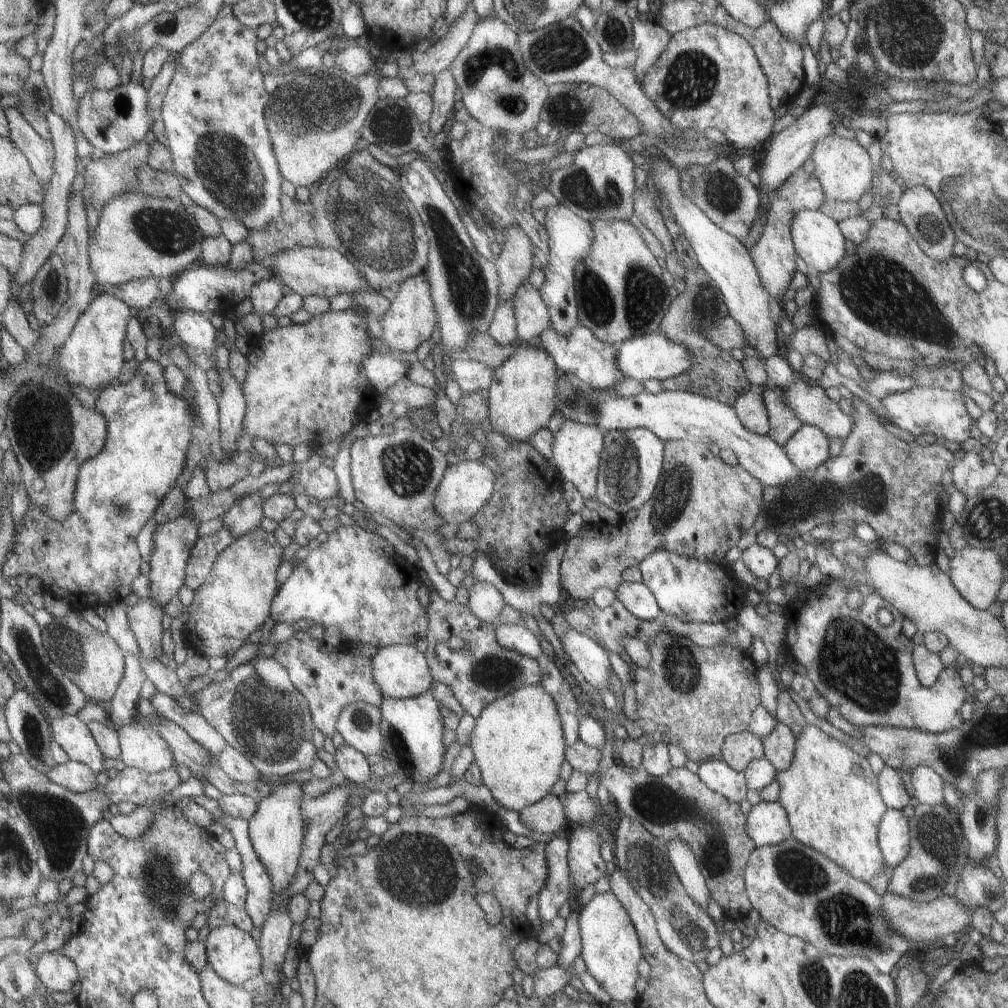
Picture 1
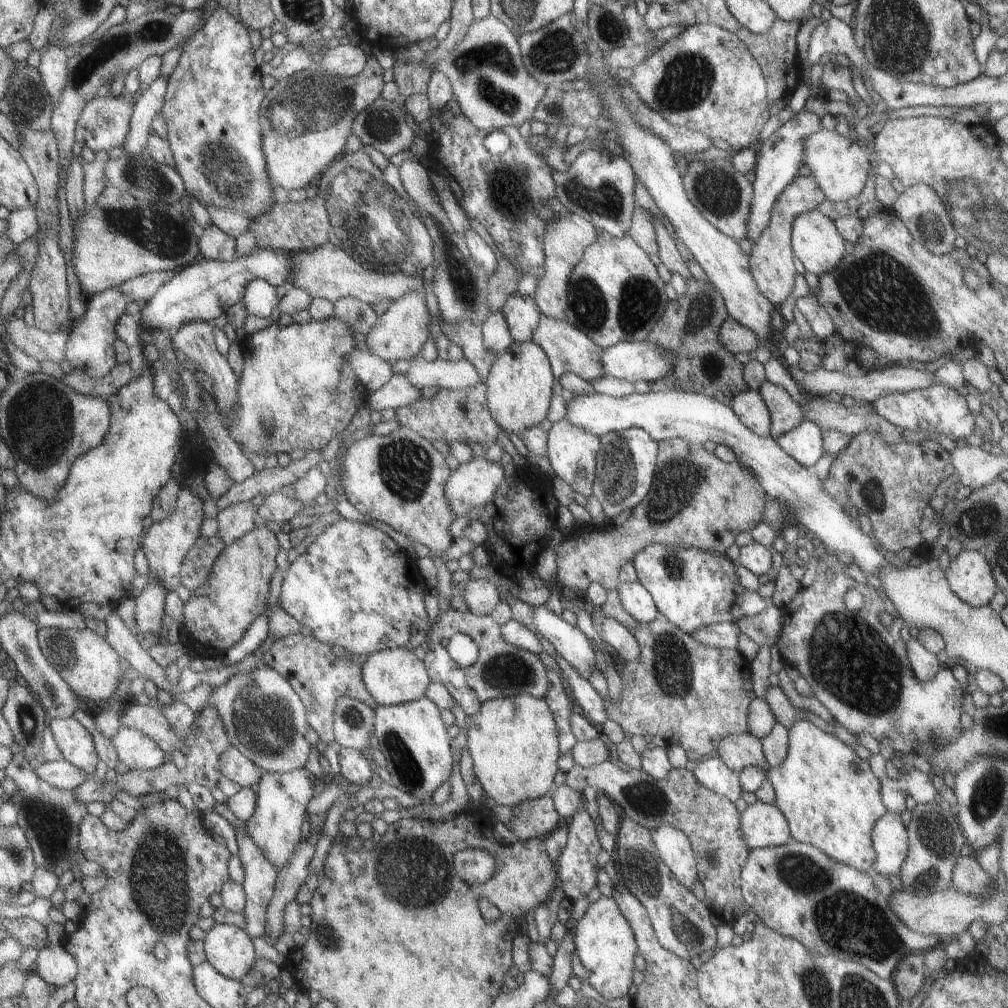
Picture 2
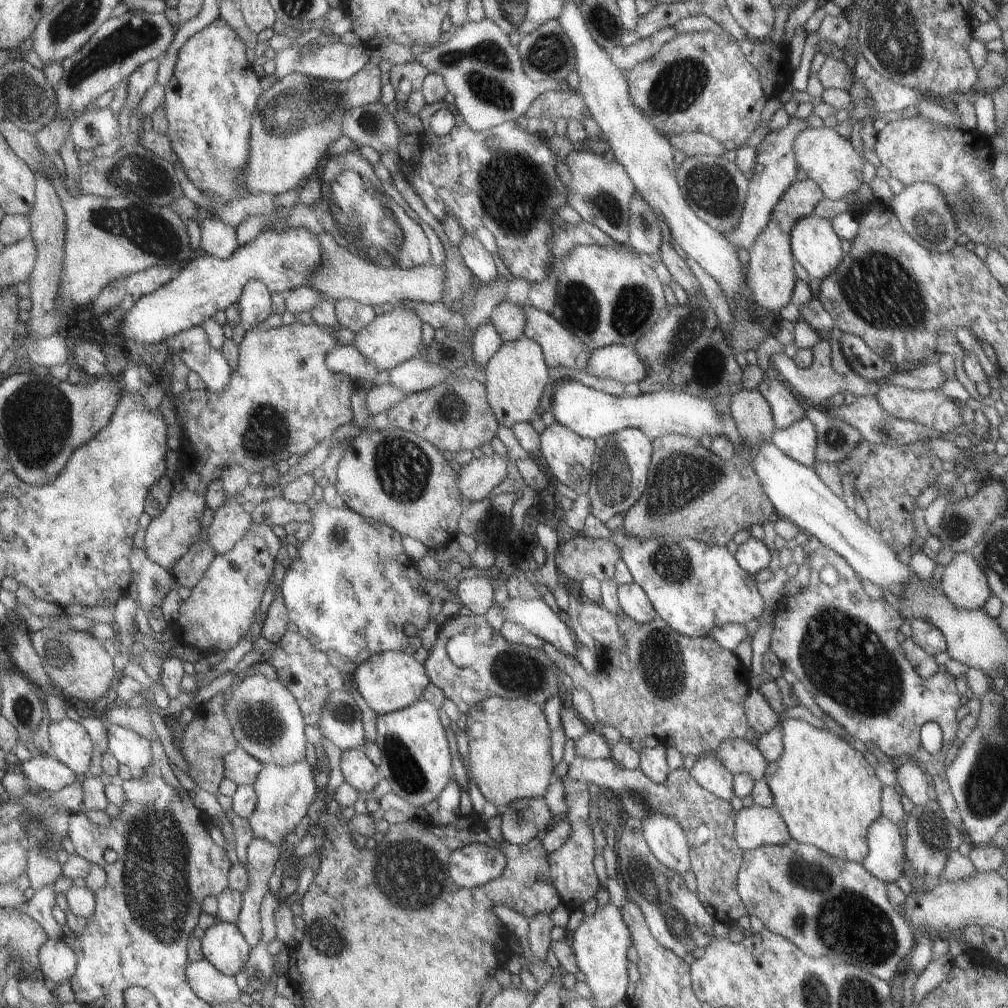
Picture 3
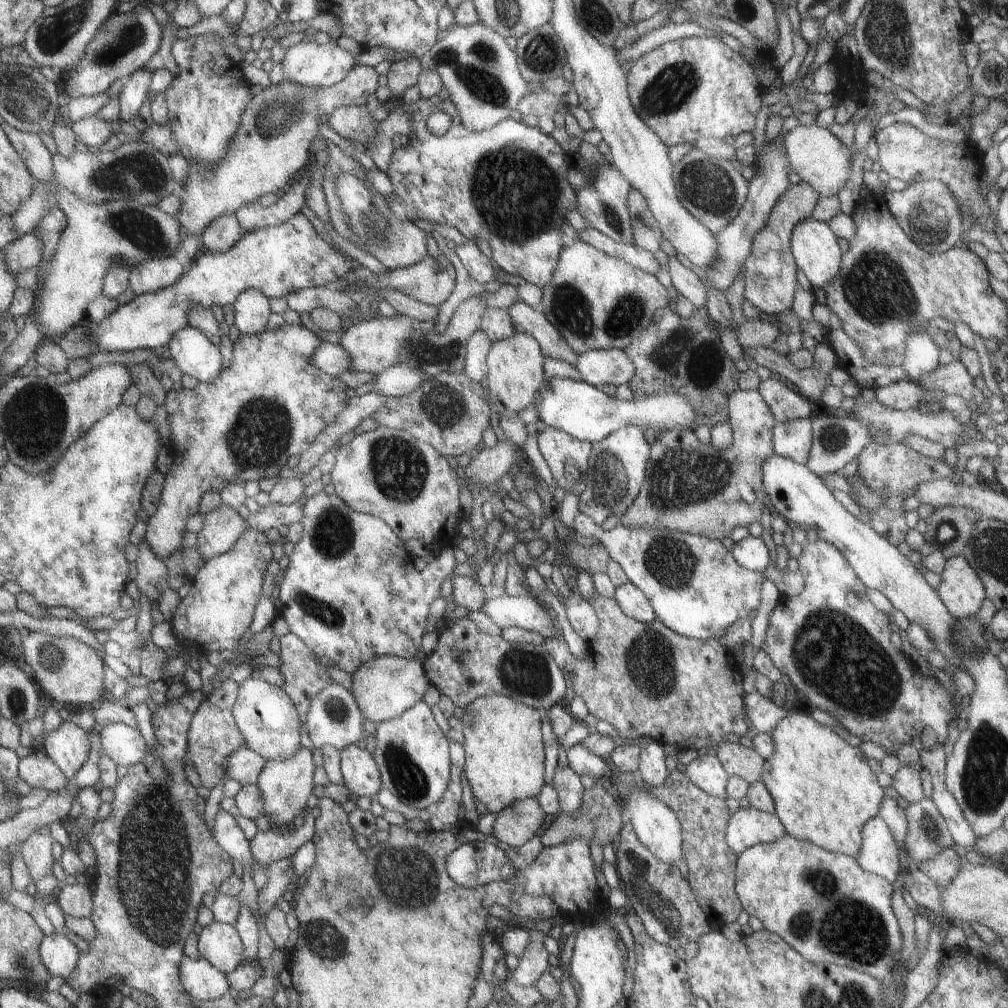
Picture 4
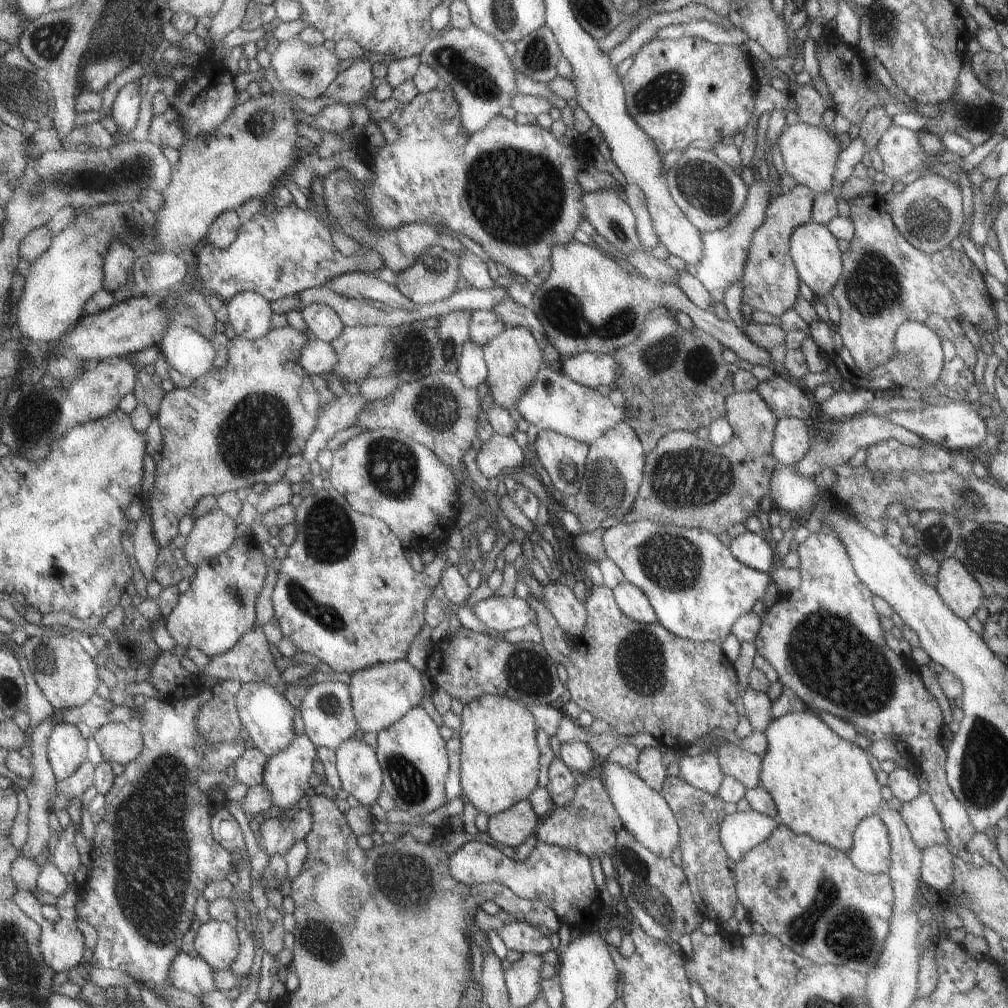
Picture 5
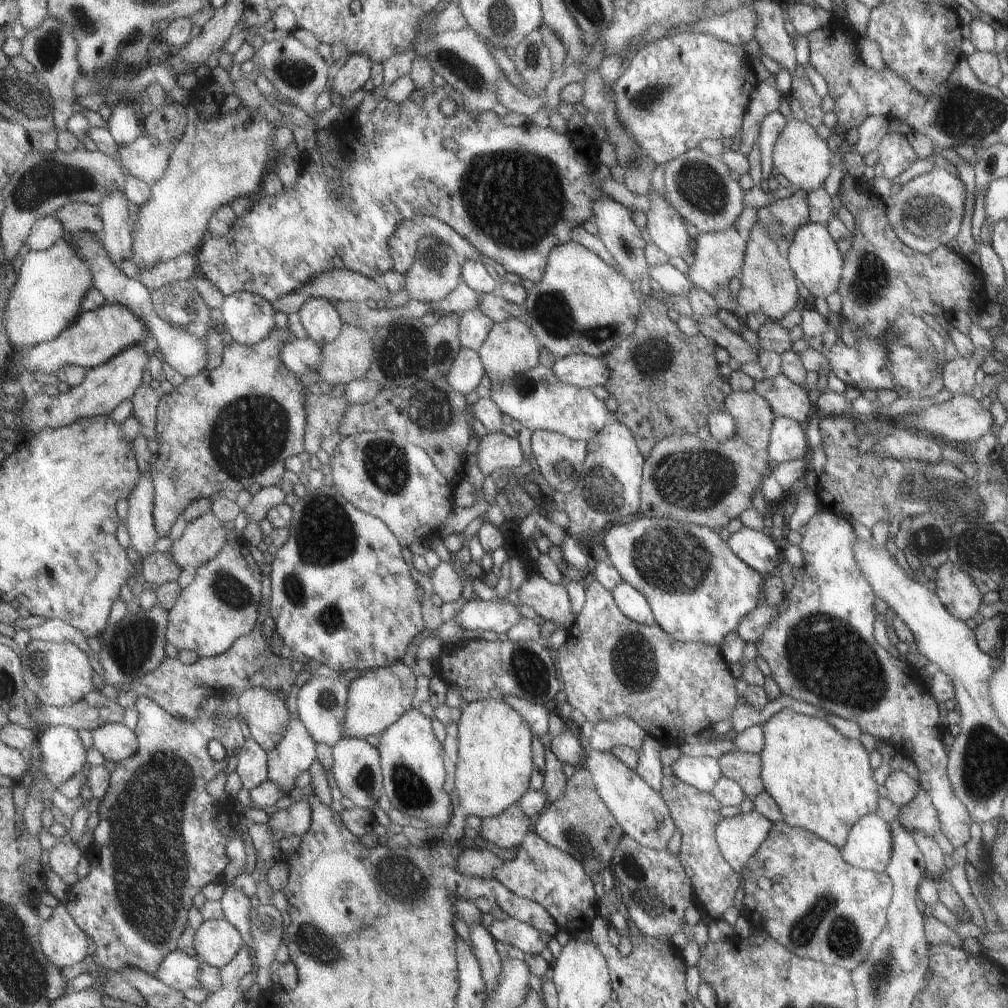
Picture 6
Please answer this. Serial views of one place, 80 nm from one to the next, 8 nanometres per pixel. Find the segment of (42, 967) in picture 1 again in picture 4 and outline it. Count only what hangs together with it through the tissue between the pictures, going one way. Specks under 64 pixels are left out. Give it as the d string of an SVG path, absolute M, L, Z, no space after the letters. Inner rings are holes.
M67 928L60 933L45 935L40 946L40 956L43 964L53 976L66 979L78 967L82 953L79 948L65 936Z

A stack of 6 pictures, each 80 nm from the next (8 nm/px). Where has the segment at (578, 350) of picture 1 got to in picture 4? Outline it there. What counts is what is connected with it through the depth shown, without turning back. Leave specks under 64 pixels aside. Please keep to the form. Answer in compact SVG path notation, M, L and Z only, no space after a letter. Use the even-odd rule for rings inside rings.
M516 301L508 308L511 313L515 332L529 333L541 345L543 356L573 365L578 354L566 343L558 329L543 316L524 302Z

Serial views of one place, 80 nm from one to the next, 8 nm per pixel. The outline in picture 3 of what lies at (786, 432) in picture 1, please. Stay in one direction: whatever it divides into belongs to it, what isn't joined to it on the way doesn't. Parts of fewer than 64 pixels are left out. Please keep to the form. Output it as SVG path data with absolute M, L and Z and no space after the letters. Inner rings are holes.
M764 377L756 390L769 406L774 429L785 428L804 418L799 397L783 382L776 378Z

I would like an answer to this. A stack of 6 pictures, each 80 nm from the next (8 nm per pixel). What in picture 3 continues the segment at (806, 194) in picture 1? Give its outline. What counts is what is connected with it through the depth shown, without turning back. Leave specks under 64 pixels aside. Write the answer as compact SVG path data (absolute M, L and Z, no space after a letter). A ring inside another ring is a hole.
M807 178L806 180L794 181L777 200L771 210L769 223L759 232L751 244L751 248L747 250L749 260L747 260L747 269L744 275L749 301L759 308L767 310L769 314L783 308L791 300L791 294L797 280L789 245L791 228L797 220L809 216L813 207L823 197L813 180Z

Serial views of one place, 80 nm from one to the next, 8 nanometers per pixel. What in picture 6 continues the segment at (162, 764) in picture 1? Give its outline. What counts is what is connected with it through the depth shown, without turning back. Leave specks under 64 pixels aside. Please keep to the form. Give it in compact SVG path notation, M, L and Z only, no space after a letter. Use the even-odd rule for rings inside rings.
M105 723L91 733L98 752L116 764L132 757L140 747L135 730L122 723Z

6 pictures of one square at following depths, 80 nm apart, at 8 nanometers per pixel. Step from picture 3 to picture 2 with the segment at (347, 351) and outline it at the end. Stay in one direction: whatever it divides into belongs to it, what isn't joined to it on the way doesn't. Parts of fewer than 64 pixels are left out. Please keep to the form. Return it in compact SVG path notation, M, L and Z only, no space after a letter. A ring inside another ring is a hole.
M353 349L346 360L366 386L367 395L385 386L393 377L393 364L372 350Z

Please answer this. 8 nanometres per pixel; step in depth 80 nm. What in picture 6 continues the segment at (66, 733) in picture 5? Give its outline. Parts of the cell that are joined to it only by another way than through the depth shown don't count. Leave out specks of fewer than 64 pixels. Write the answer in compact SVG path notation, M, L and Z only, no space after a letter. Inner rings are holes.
M65 725L45 728L37 740L42 752L42 771L55 786L61 786L86 766L87 747L77 729Z

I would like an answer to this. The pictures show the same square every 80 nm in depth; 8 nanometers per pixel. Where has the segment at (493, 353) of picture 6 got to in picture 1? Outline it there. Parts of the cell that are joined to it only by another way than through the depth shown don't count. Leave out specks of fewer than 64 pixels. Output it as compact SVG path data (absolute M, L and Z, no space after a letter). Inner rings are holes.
M518 344L514 354L495 371L495 378L488 390L490 400L490 426L502 435L519 442L531 439L545 428L547 420L555 412L554 360L543 349Z

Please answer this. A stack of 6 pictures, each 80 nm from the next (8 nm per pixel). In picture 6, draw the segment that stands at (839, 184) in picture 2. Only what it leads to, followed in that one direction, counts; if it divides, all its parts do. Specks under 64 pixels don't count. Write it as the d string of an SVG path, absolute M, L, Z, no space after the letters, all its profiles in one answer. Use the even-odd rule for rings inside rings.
M789 119L774 140L770 159L774 174L782 174L796 189L815 190L823 186L829 174L834 152L810 124Z

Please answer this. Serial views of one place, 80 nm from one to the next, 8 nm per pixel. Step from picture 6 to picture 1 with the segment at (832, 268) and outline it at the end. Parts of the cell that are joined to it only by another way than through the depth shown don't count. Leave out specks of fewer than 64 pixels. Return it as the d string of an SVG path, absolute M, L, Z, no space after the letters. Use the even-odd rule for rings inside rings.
M803 209L795 213L789 223L790 239L794 253L804 260L811 273L824 273L831 270L845 255L845 238L839 230L837 223L825 216L818 209Z

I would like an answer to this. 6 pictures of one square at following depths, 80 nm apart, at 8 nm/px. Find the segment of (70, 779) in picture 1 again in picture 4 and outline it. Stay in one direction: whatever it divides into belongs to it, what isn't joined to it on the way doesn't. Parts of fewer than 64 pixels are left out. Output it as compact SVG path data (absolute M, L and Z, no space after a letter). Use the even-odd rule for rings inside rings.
M45 751L39 756L30 754L21 759L18 769L21 779L33 788L44 788L49 793L65 790L69 784L68 776Z

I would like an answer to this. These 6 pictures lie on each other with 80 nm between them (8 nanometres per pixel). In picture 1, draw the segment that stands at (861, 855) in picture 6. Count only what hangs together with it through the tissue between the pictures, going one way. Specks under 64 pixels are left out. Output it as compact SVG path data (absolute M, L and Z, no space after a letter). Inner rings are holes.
M887 809L879 819L876 839L884 866L897 866L909 850L908 820L899 809Z

